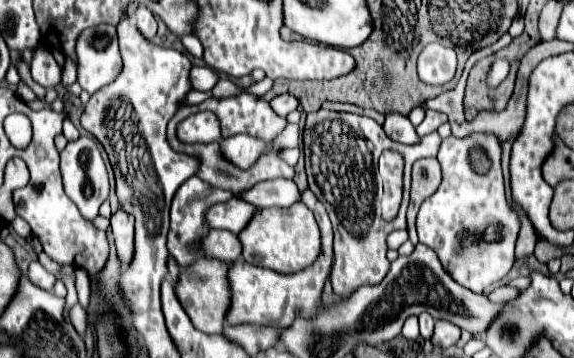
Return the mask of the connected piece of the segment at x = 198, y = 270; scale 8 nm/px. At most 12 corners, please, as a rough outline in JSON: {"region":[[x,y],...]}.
{"region":[[202,259],[174,287],[202,333],[222,333],[228,263]]}

